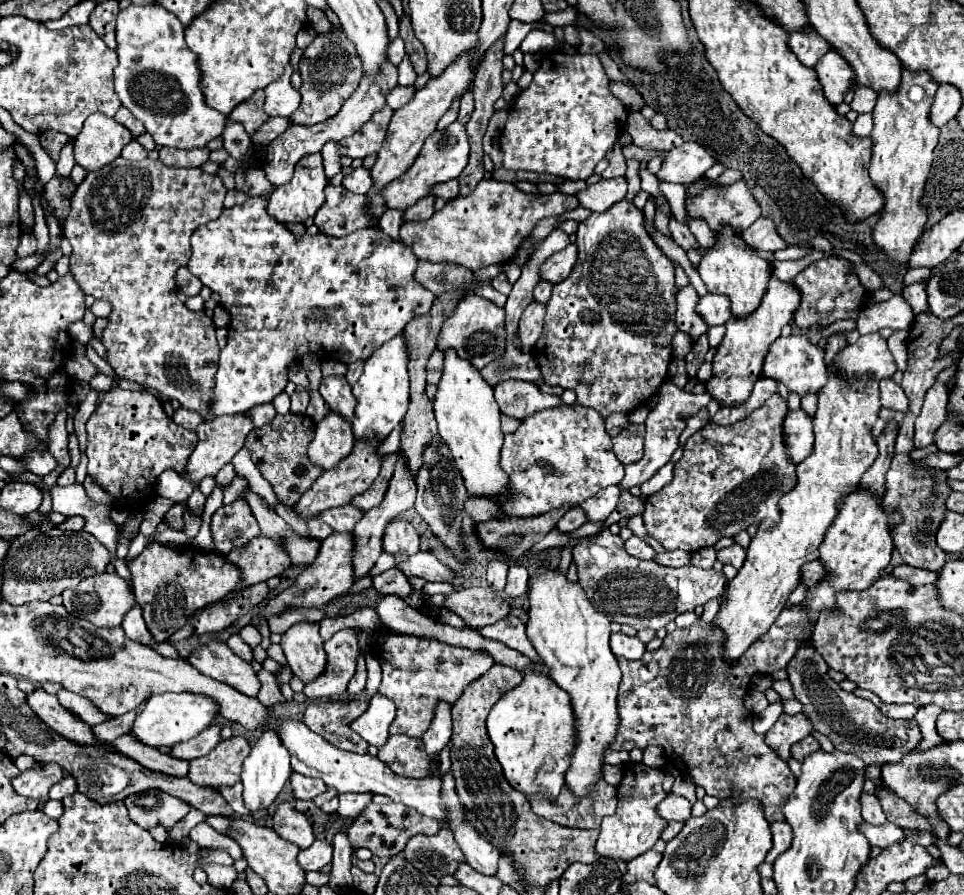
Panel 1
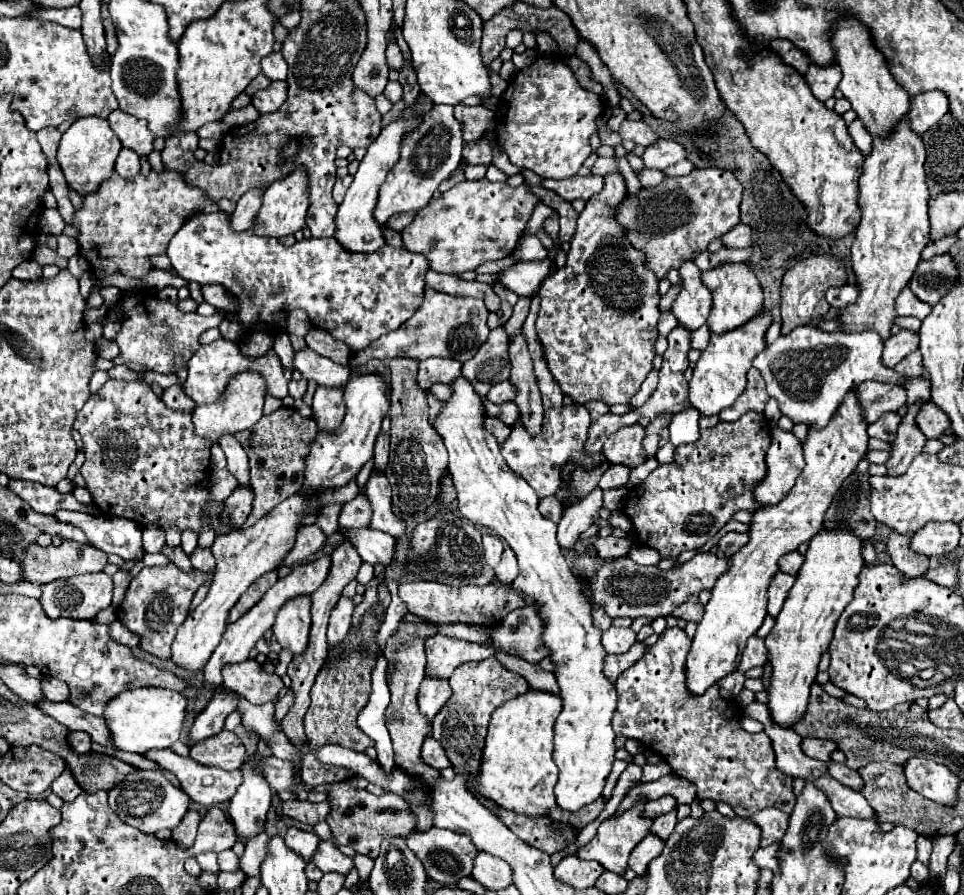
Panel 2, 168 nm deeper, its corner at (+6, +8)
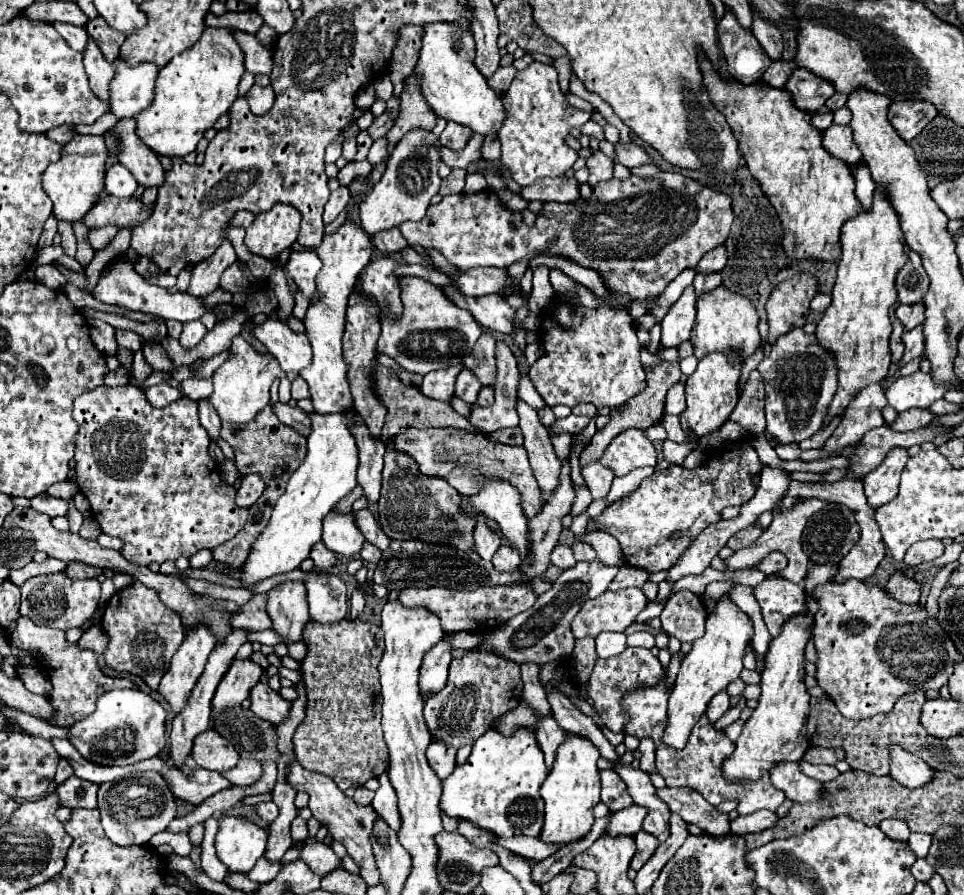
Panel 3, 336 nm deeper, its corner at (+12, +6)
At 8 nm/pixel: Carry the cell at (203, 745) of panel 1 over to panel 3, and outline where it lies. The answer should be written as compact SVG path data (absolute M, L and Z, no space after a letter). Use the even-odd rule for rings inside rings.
M235 657L213 697L213 717L219 715L223 709L241 705L243 699L249 697L251 685L255 685L255 681L259 681L261 675L263 675L261 665L257 665L251 659Z

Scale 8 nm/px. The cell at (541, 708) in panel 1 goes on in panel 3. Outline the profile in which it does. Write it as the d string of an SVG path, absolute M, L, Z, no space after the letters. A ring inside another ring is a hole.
M519 727L513 737L505 737L495 729L489 729L483 737L479 737L479 741L475 741L469 759L463 765L459 765L447 779L443 779L441 811L453 819L471 821L475 827L489 831L497 837L537 837L543 829L543 799L539 795L539 787L545 781L545 777L547 767L543 761L543 751L539 751L535 733L531 729Z

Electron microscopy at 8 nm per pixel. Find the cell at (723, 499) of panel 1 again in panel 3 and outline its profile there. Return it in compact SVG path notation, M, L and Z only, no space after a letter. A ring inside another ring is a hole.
M743 437L733 449L711 455L707 463L697 469L689 471L681 465L671 465L643 479L631 495L615 501L601 515L593 517L593 523L599 531L619 541L627 565L645 569L647 573L665 571L707 525L719 521L721 509L727 505L743 505L743 501L755 495L753 475L759 473L759 469L761 461L749 445L749 437Z

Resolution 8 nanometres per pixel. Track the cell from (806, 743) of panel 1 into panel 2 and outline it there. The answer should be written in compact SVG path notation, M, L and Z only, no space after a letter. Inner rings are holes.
M805 737L801 743L801 749L807 757L815 757L819 761L829 761L829 753L837 749L837 745L833 741L823 741L823 739L809 739Z

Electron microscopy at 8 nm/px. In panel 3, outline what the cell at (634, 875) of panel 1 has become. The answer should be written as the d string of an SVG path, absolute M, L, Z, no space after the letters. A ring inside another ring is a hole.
M645 831L635 833L635 835L633 835L633 839L635 839L635 845L637 845L637 851L635 851L635 855L633 855L631 869L639 871L639 869L647 863L647 859L651 857L651 853L655 853L655 849L657 849L659 841L657 841L653 835L645 833Z

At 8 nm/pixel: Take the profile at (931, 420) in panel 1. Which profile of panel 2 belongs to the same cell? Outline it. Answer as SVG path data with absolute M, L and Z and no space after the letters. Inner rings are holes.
M913 403L913 407L907 407L907 413L897 431L897 439L893 441L891 459L887 461L889 475L905 473L911 461L923 451L927 443L927 437L923 435L923 431L917 427L917 421L915 421L917 411L921 411L923 405L925 403Z

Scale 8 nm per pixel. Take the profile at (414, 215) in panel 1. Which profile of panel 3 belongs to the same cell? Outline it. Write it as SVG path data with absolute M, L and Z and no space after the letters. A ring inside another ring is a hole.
M397 227L389 229L389 231L379 231L379 233L371 235L371 239L373 239L375 249L379 249L383 255L395 255L407 247L407 241L403 239L403 235Z

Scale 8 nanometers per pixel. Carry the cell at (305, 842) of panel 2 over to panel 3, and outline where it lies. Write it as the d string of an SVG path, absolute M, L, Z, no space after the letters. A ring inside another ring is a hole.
M307 843L303 849L301 849L301 859L319 875L319 877L325 877L327 873L331 873L333 869L337 869L341 865L339 857L333 853L333 849L329 845L323 845L323 843Z

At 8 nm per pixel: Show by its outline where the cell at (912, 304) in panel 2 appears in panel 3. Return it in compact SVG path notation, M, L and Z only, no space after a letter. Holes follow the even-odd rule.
M915 303L915 305L899 305L895 311L897 319L903 323L905 331L911 331L917 325L923 325L925 321L925 305L923 303Z

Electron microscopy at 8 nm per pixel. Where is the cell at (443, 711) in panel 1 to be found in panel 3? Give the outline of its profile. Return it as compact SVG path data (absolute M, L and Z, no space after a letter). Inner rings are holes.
M441 639L435 647L431 647L425 653L421 665L421 681L419 681L423 697L431 697L445 687L449 663L453 659L451 653L453 653L453 645L445 639Z

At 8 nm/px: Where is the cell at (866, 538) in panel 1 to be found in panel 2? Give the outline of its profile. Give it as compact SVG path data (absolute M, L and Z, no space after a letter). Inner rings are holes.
M821 529L809 541L805 563L797 573L797 581L791 587L771 633L765 639L769 649L769 663L773 667L771 685L767 689L769 711L773 713L773 721L785 727L791 727L805 713L809 687L815 681L819 659L827 651L837 619L845 605L851 603L853 591L859 583L859 573L865 567L861 551L863 539L857 539L853 531Z

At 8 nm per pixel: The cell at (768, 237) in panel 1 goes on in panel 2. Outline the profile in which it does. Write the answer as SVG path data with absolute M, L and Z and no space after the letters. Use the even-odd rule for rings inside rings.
M739 223L729 233L725 233L723 243L725 247L749 247L749 243L753 243L753 231L749 231L749 227Z

